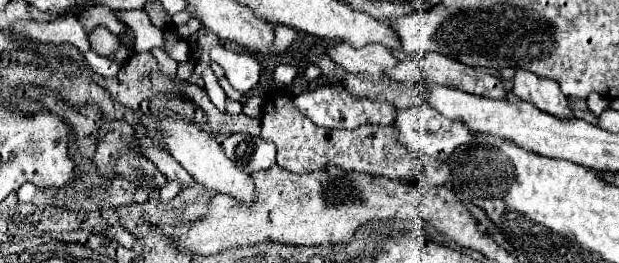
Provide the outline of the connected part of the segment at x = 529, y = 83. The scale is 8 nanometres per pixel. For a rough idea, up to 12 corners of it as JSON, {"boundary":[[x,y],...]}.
{"boundary":[[525,69],[513,93],[545,113],[571,117],[567,97],[551,79]]}

